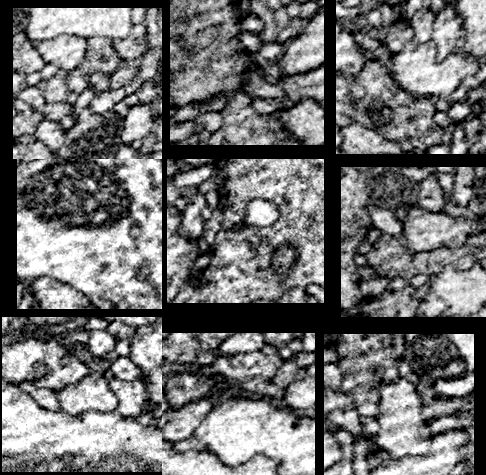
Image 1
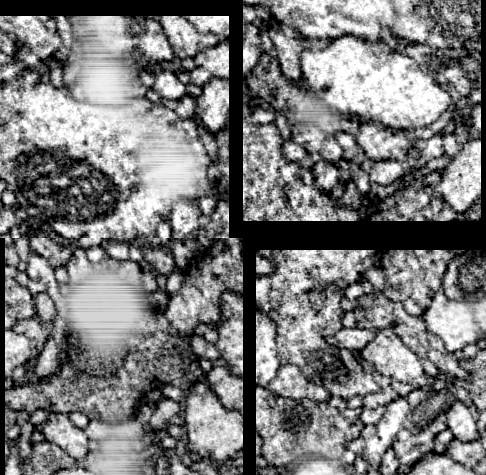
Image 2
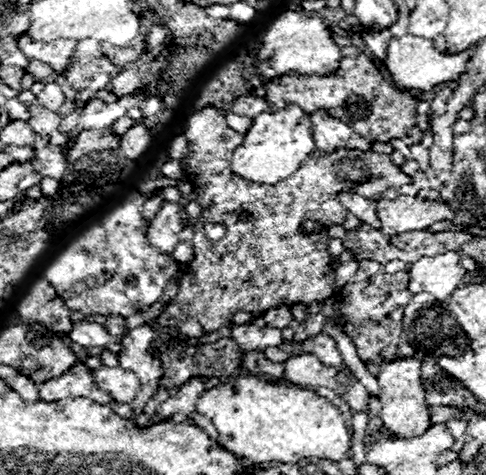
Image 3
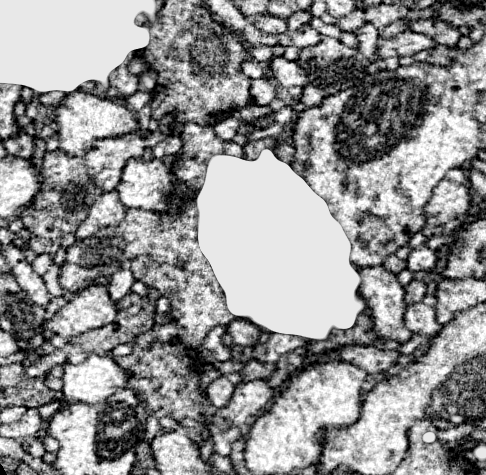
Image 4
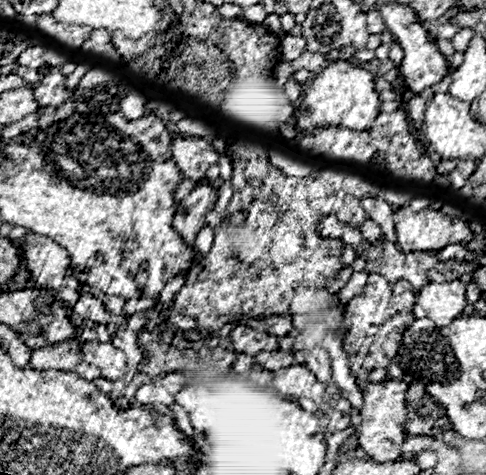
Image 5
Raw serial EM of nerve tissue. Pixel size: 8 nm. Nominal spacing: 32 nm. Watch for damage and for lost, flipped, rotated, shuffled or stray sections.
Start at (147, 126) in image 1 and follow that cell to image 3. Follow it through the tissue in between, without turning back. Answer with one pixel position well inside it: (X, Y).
(138, 139)

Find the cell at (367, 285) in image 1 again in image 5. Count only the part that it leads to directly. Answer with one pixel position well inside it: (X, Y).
(353, 288)

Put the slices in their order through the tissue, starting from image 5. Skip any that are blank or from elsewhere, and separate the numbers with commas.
5, 3, 2, 4, 1

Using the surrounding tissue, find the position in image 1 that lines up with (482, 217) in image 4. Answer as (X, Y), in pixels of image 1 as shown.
(27, 337)

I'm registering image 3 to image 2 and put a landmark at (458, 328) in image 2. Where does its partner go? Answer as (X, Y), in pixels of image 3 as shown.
(446, 274)

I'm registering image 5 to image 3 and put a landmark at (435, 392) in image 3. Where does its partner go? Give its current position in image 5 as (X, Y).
(416, 417)

